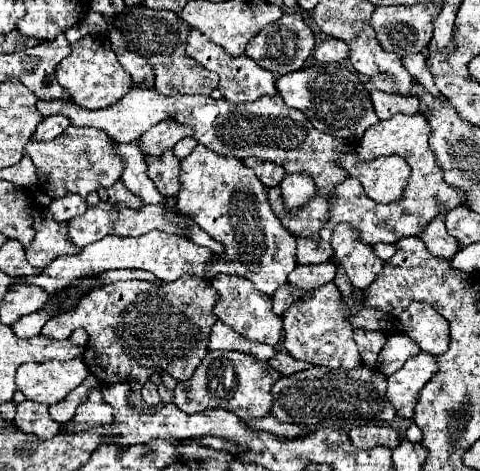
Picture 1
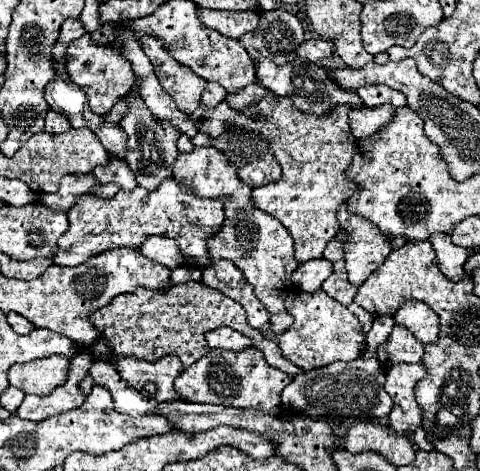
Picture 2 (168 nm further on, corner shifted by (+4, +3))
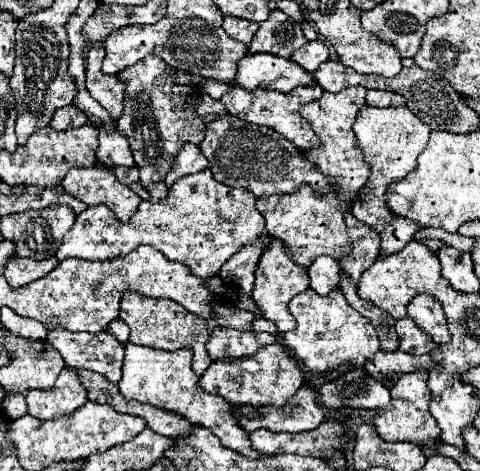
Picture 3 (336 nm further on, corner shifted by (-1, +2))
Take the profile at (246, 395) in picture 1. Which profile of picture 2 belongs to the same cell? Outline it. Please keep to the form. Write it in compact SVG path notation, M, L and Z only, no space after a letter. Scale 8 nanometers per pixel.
M253 346L241 352L209 350L203 358L199 358L193 366L175 378L175 392L185 402L223 404L233 408L255 408L261 412L271 412L279 406L279 394L289 384L289 380L293 380L293 376L271 368L265 362L263 352Z

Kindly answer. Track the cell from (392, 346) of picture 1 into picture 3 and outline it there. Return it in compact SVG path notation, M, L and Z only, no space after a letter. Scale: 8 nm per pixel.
M410 317L396 321L396 333L400 337L400 351L410 355L424 355L438 349L438 343L424 333Z

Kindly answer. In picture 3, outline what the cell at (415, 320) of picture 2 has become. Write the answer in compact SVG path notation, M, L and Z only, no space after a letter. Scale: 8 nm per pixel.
M418 293L408 305L408 317L412 317L422 331L434 337L438 343L450 341L450 331L446 325L446 317L442 305L430 297L428 293Z

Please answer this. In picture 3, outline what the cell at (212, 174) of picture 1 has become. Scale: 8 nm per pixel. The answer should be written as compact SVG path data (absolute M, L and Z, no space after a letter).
M272 239L256 267L256 285L252 289L252 299L256 301L262 315L278 327L278 333L288 333L290 329L294 329L296 321L288 311L288 303L294 295L306 291L308 287L310 287L308 271L304 267L296 267L296 263L290 259L290 255L286 255L284 245L280 241Z

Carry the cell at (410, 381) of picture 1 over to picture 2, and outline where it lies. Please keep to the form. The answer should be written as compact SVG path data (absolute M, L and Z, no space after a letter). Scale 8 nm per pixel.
M397 364L387 370L385 392L393 398L389 428L393 432L411 434L421 424L421 408L415 402L413 388L427 374L423 364Z

